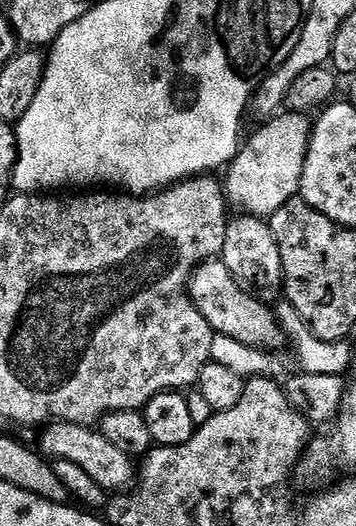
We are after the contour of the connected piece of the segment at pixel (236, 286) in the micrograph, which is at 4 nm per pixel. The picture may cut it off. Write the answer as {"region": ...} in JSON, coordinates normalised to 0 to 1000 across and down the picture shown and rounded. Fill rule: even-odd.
{"region":[[[590,496],[567,500],[542,519],[525,551],[545,584],[598,620],[612,637],[660,641],[660,648],[683,648],[697,660],[753,662],[753,652],[778,644],[778,606],[722,568],[708,568],[663,530],[646,523],[629,500]]]}

